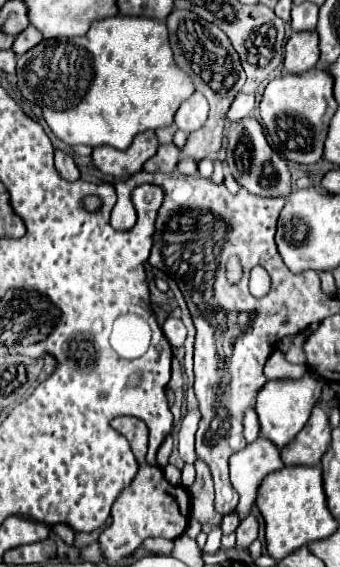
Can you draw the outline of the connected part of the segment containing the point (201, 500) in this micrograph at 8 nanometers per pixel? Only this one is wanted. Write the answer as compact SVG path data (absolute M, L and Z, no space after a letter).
M201 459L195 461L195 469L197 469L197 479L189 491L191 497L191 517L197 519L201 525L219 525L221 523L221 515L215 511L213 507L213 477L211 471L207 467L207 463L203 463Z

